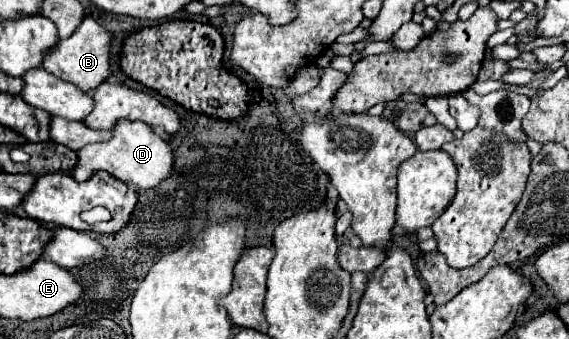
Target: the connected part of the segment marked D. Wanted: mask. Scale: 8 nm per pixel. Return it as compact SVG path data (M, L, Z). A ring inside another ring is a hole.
M117 119L117 123L111 127L109 141L91 143L77 151L77 163L71 169L71 177L83 181L89 179L89 175L95 171L107 171L119 181L133 185L135 189L153 189L157 183L167 179L167 175L171 175L171 163L171 147L157 133L153 133L147 123Z

